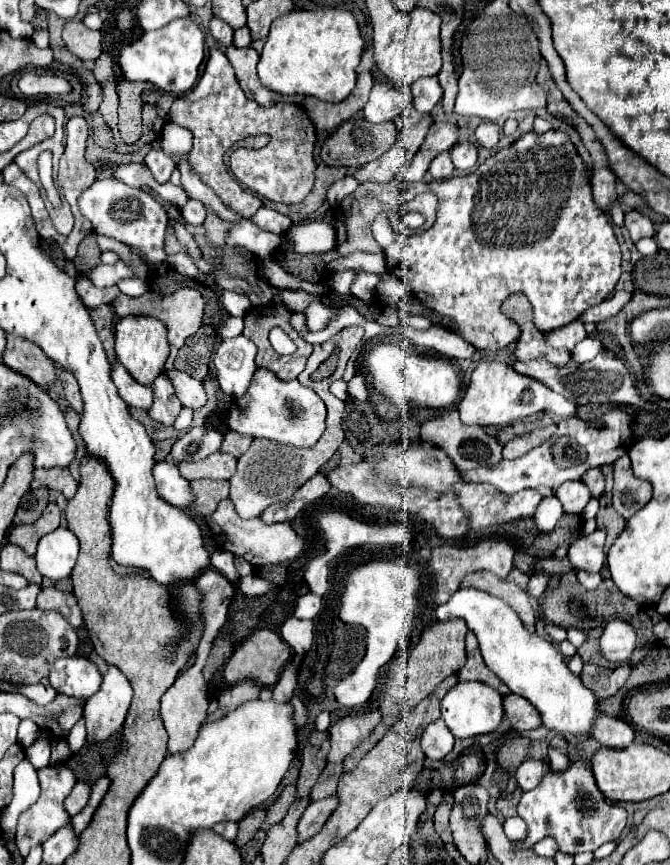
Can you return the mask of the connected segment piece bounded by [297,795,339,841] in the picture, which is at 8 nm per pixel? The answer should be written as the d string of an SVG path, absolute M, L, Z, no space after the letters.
M331 795L327 799L313 801L309 804L297 827L301 841L307 841L319 833L319 829L325 825L325 821L331 817L331 813L337 809L337 801L339 801L337 795Z

